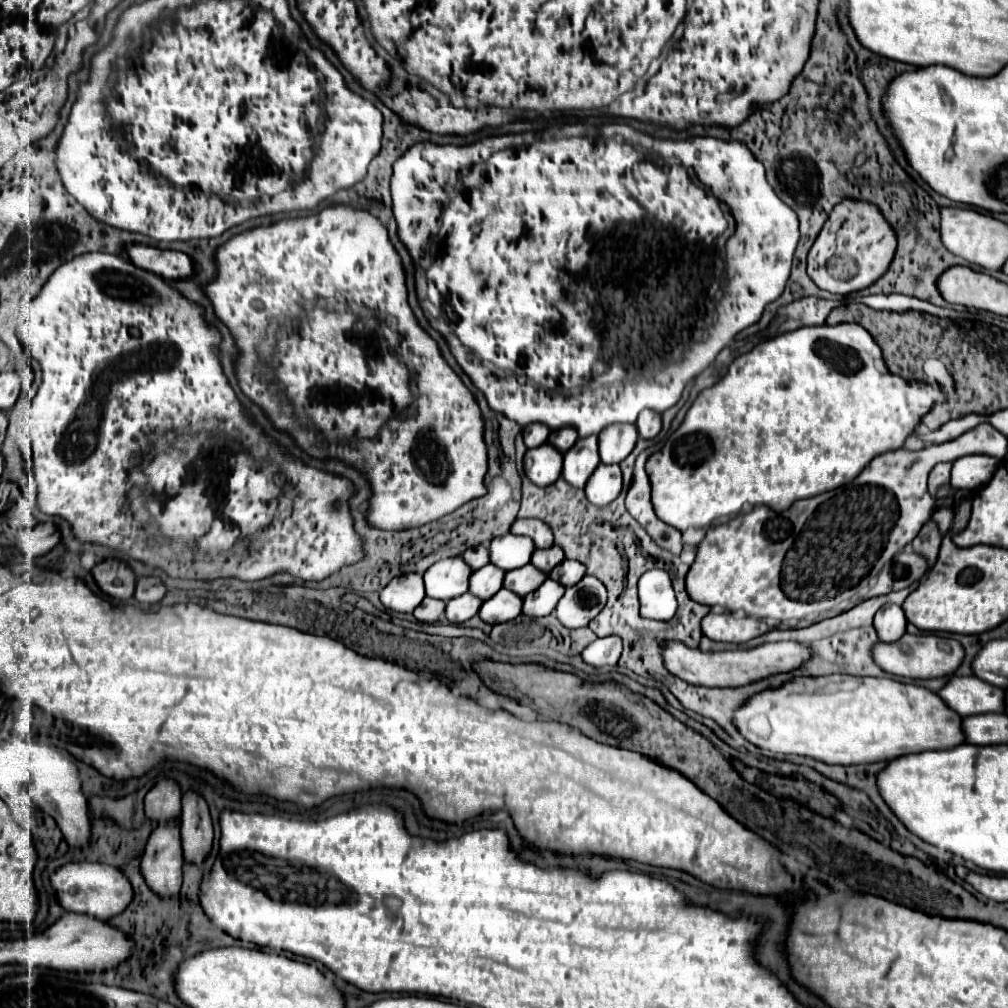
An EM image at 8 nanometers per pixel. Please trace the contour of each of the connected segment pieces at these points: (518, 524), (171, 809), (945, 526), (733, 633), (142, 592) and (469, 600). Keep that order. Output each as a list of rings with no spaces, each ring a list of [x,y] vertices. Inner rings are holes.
[[[516,519],[510,533],[530,537],[534,541],[536,549],[546,549],[546,547],[554,545],[554,541],[552,541],[554,537],[552,537],[550,527],[542,521],[536,521],[536,519]]]
[[[164,779],[156,783],[148,793],[146,793],[146,815],[152,821],[162,821],[178,817],[180,815],[180,785],[174,779]]]
[[[941,508],[936,509],[932,514],[931,519],[938,523],[942,537],[947,534],[952,526],[954,515],[952,512],[941,512]]]
[[[708,613],[702,617],[702,633],[714,641],[744,643],[766,633],[770,627],[752,617],[734,617],[732,613]]]
[[[144,577],[136,583],[134,599],[142,605],[156,605],[166,595],[166,587],[156,577]]]
[[[464,593],[464,595],[460,595],[456,599],[450,599],[446,603],[446,619],[450,623],[464,623],[478,613],[480,605],[482,605],[482,601],[478,597],[470,595],[470,593]]]

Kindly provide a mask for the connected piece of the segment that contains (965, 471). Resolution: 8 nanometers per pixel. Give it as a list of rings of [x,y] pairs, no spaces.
[[[966,455],[962,459],[954,461],[952,467],[952,489],[978,489],[990,481],[994,475],[994,469],[998,467],[998,459],[990,455]]]

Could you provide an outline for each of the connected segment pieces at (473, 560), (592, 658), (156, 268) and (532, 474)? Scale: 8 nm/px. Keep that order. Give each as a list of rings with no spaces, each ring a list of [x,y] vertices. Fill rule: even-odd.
[[[478,545],[478,547],[470,547],[462,553],[462,559],[470,565],[470,569],[480,569],[484,567],[486,563],[490,563],[490,557],[488,557],[488,549],[484,545]]]
[[[616,635],[604,637],[604,639],[596,639],[594,643],[590,643],[584,651],[582,651],[582,659],[586,665],[590,667],[606,667],[606,665],[616,665],[622,653],[622,641]]]
[[[128,245],[126,247],[134,265],[152,271],[166,281],[188,279],[194,275],[194,261],[180,251],[162,251],[150,245]]]
[[[542,445],[538,449],[528,449],[524,455],[524,471],[534,485],[550,485],[562,473],[562,453],[552,449],[552,445]]]

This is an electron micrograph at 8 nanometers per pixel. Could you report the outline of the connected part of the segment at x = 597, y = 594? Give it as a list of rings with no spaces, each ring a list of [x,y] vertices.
[[[586,575],[576,585],[566,587],[566,593],[558,601],[554,613],[564,627],[578,629],[586,627],[590,619],[594,619],[602,611],[604,605],[606,587],[598,579]]]

